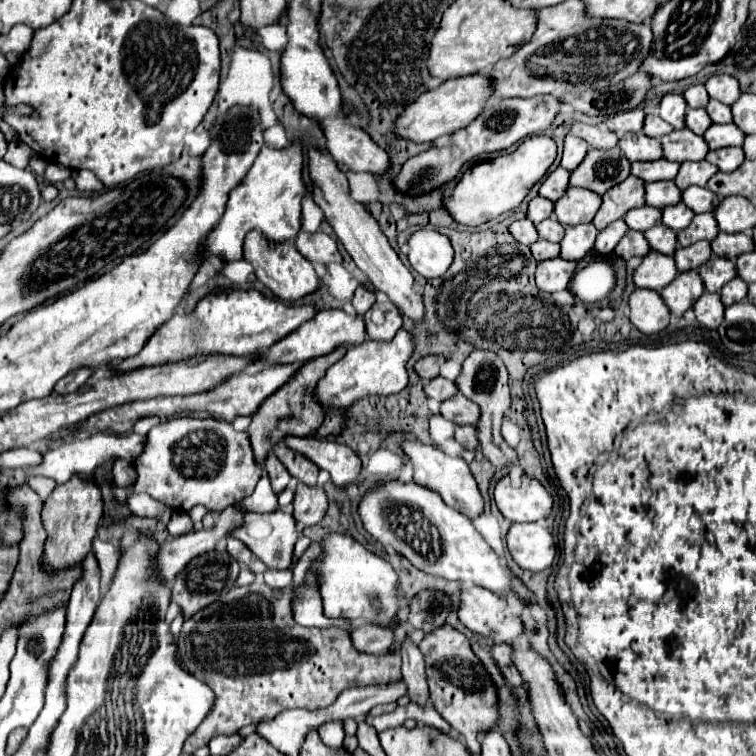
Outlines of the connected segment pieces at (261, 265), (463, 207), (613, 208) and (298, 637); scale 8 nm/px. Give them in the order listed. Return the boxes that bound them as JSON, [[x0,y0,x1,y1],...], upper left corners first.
[[244,230,320,302],[442,136,556,226],[592,176,644,230],[170,582,400,754]]

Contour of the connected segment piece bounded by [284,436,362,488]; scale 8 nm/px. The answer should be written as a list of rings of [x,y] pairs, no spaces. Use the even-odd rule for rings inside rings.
[[[290,436],[284,442],[292,450],[298,450],[304,456],[308,456],[318,468],[326,470],[338,488],[346,488],[348,484],[354,484],[362,470],[362,462],[358,454],[344,444],[330,440],[314,440],[314,438],[306,440],[296,436]]]

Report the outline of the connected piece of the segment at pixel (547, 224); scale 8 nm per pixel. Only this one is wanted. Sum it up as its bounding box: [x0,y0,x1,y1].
[536,216,564,242]

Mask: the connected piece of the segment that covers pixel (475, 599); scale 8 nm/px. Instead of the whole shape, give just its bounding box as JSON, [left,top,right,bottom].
[458,586,524,644]

